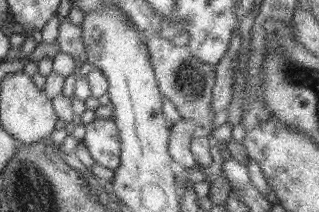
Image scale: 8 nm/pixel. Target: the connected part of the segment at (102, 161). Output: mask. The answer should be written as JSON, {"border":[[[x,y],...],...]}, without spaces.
{"border":[[[95,117],[85,125],[85,129],[85,145],[94,163],[115,171],[119,167],[121,155],[119,129],[115,121],[112,118]]]}

